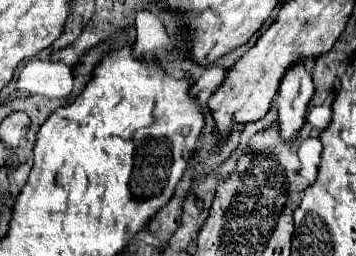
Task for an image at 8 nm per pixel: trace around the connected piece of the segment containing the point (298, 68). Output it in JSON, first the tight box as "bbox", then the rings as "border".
{"bbox":[276,62,314,140],"border":[[[302,62],[292,64],[280,80],[278,102],[276,102],[280,130],[286,140],[292,140],[294,134],[302,128],[306,118],[306,106],[312,94],[314,86],[306,64]]]}

